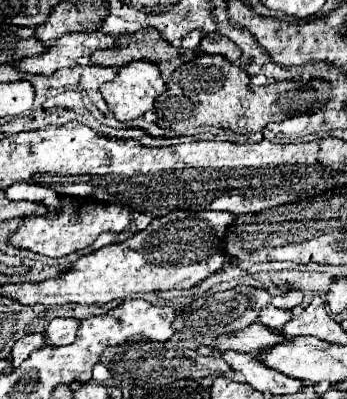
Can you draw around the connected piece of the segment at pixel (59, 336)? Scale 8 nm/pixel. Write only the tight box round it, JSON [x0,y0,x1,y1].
[44,319,80,347]

